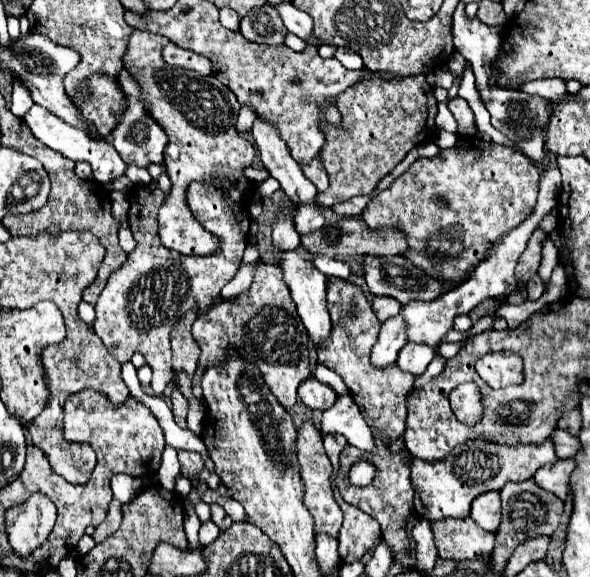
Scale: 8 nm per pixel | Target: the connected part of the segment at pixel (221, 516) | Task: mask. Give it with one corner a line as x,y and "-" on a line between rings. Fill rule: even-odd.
209,504
209,506
211,506
211,520
213,520
221,530
227,530
233,520
227,516
227,512
225,512
219,504

